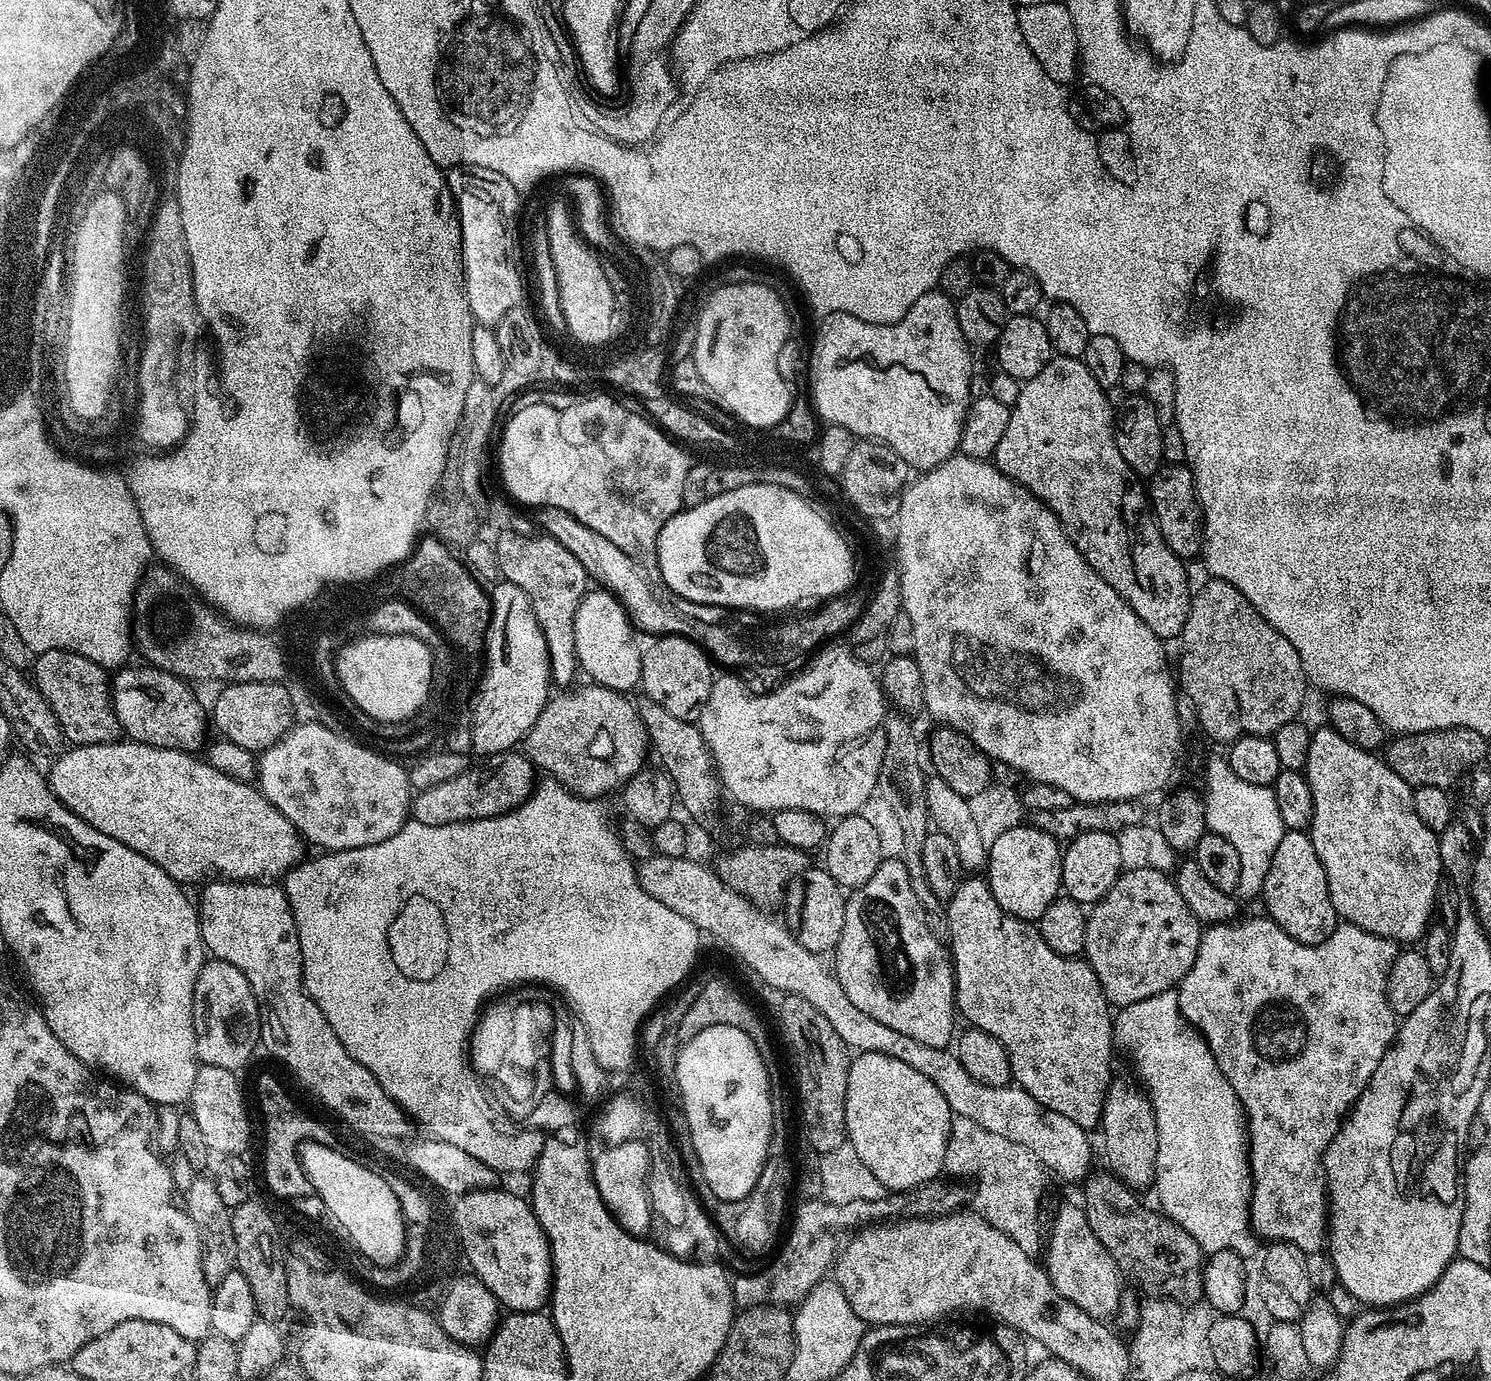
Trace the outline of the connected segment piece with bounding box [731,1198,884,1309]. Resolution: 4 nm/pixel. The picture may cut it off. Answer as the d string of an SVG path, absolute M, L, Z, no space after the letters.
M814 1198L814 1200L806 1201L805 1204L798 1205L796 1217L792 1220L792 1229L788 1232L788 1241L785 1242L784 1249L777 1254L776 1261L773 1264L769 1263L764 1271L756 1276L737 1275L731 1281L733 1301L741 1309L754 1308L760 1305L799 1305L800 1301L806 1298L806 1294L810 1294L810 1290L814 1290L816 1283L829 1275L845 1241L857 1230L881 1219L880 1215L884 1212L882 1205L883 1203L871 1200L850 1200L844 1203L829 1204L820 1198Z

